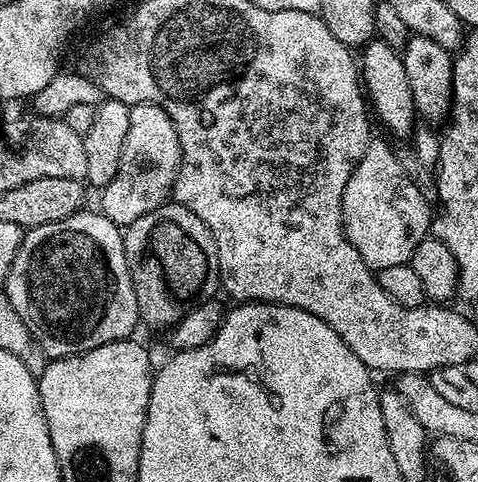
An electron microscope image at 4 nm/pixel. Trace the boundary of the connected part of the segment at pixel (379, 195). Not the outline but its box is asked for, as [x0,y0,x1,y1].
[341,136,433,272]

